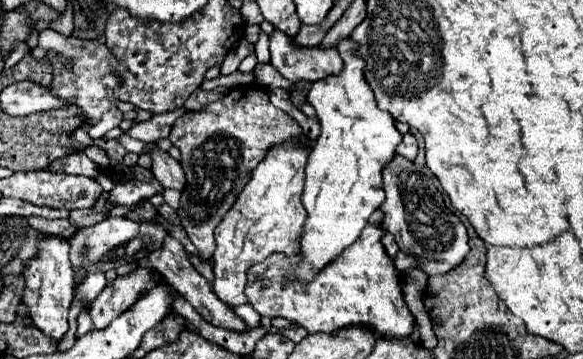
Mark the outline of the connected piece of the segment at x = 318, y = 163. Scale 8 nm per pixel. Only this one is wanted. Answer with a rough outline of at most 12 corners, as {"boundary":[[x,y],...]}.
{"boundary":[[352,39],[308,93],[322,133],[306,165],[310,281],[384,203],[402,133]]}

